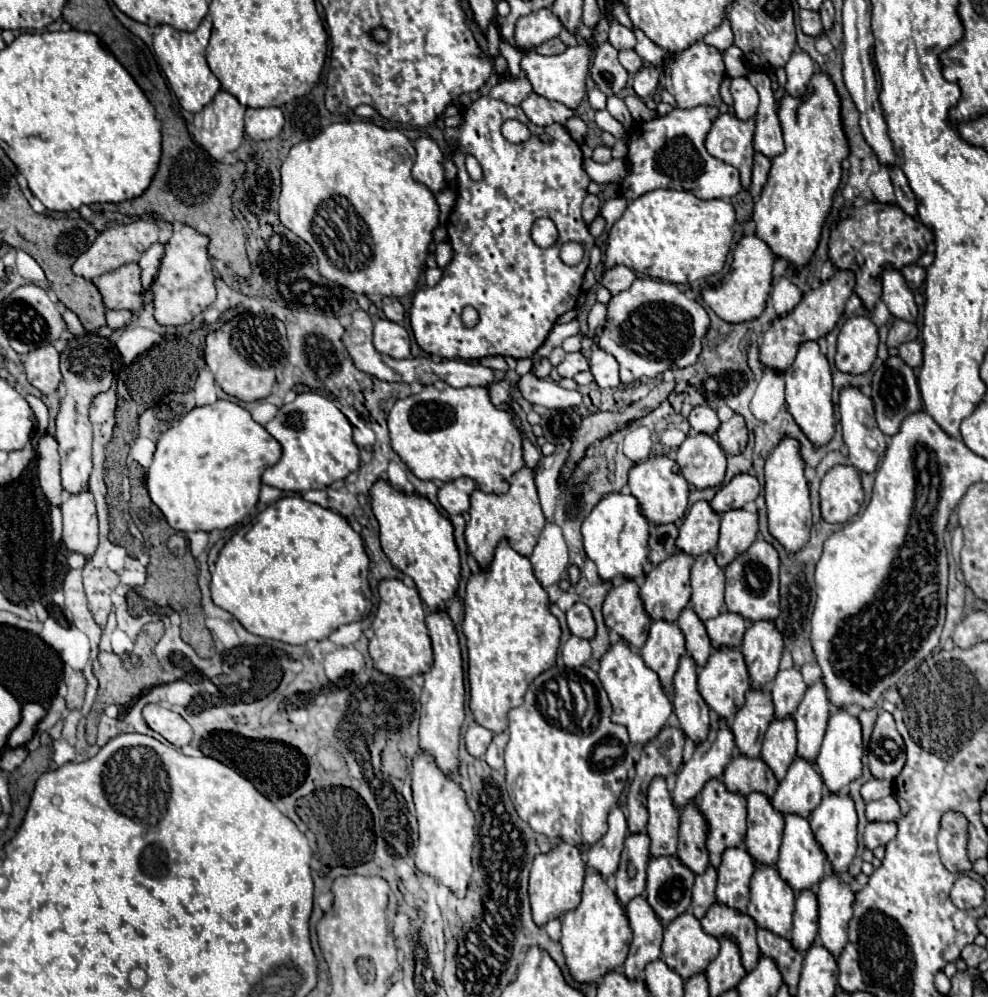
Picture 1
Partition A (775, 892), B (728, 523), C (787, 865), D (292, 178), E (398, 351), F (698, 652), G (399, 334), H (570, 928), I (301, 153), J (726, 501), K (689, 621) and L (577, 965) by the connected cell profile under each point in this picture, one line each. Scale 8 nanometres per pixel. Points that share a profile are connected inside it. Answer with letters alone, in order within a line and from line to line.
A
B
C
D I
E G
F K
H L
J

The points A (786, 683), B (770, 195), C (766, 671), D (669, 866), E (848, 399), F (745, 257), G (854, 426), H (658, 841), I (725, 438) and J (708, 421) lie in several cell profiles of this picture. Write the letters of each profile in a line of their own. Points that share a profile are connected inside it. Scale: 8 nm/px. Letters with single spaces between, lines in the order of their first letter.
A
B
C
D
E G
F
H
I
J

